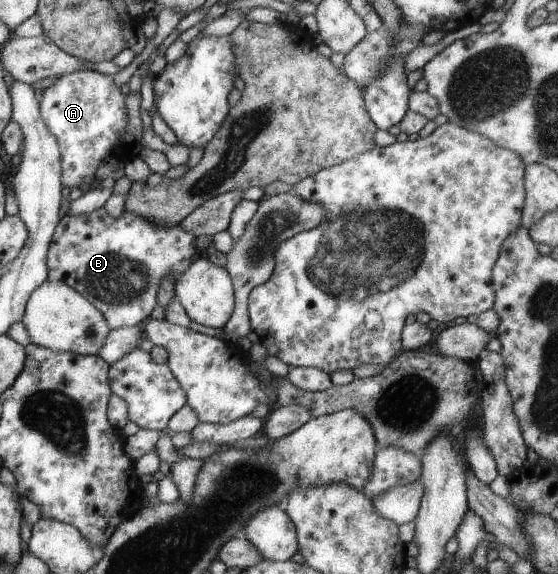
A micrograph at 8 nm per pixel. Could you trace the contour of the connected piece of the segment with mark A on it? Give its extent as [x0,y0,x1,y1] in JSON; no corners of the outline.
[39,70,128,187]

